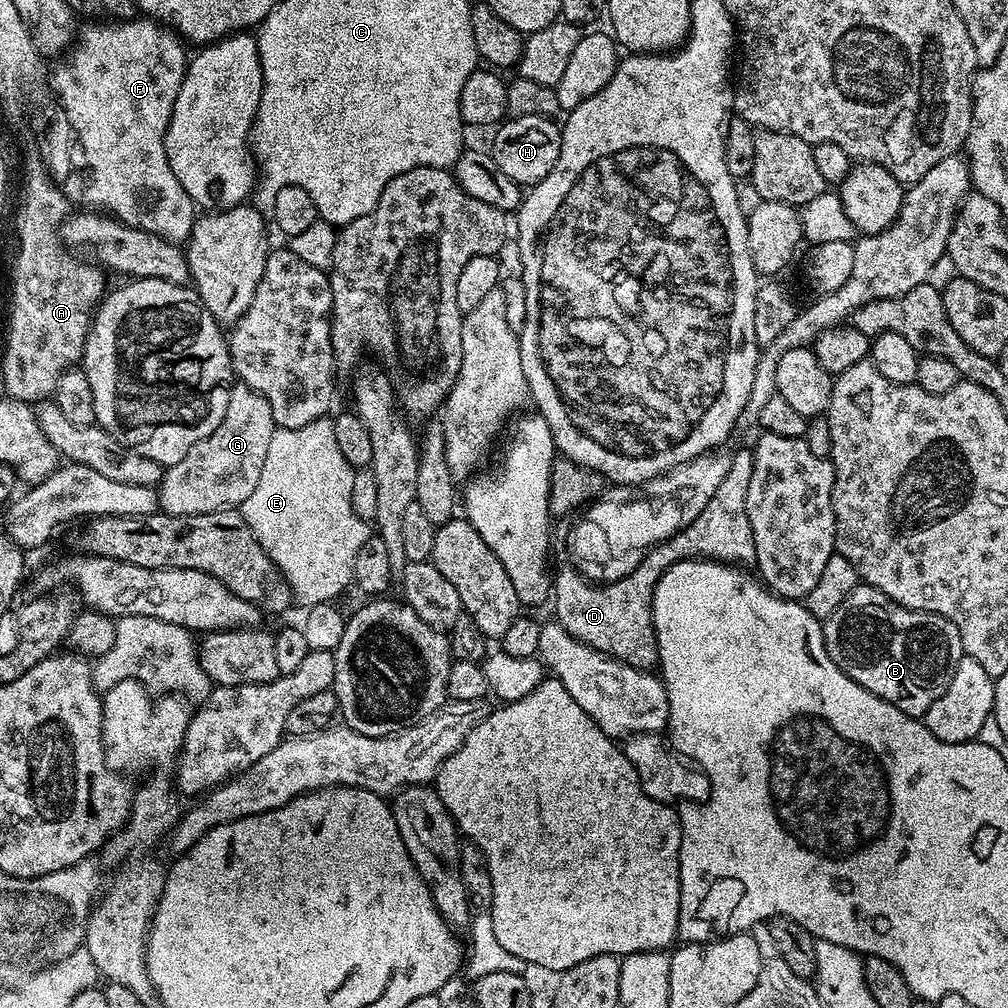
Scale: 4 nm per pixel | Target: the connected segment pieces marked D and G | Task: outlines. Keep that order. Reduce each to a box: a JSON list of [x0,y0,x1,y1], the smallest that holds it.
[[555,451,755,669],[158,383,277,516]]

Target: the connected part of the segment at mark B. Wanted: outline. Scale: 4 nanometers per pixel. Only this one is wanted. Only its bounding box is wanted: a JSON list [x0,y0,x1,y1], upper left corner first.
[822,582,965,718]

